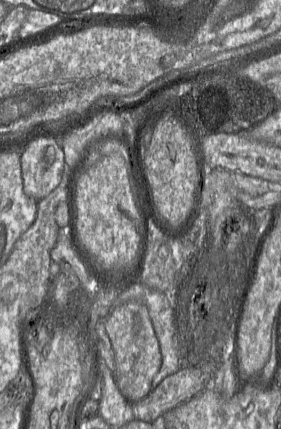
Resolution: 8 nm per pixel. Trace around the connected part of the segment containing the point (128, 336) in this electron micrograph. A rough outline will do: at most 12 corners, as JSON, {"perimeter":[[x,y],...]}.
{"perimeter":[[148,309],[105,321],[116,385],[129,403],[151,392],[162,361]]}

